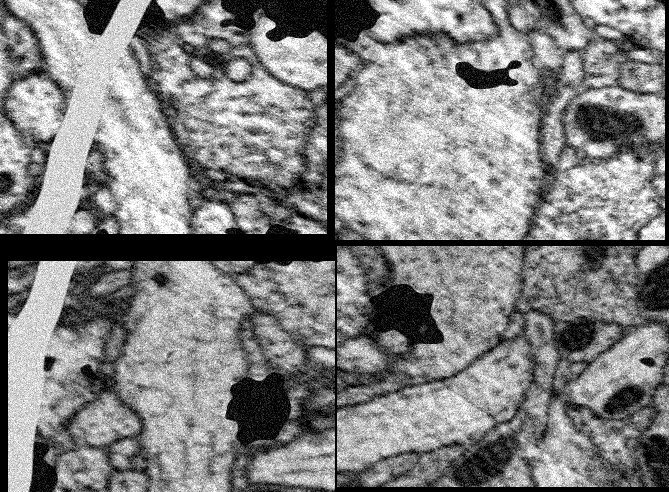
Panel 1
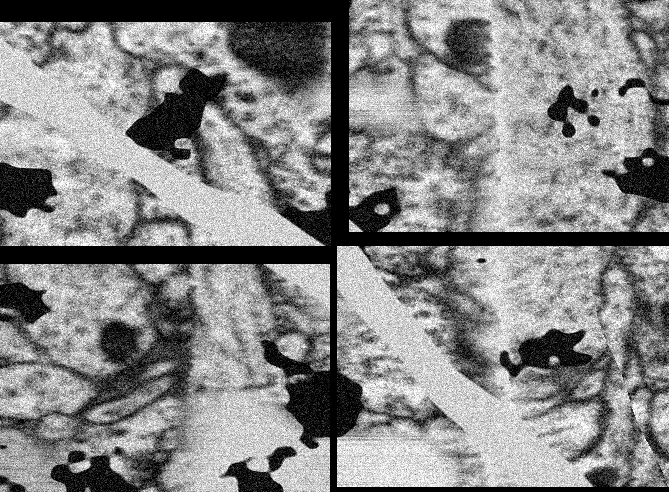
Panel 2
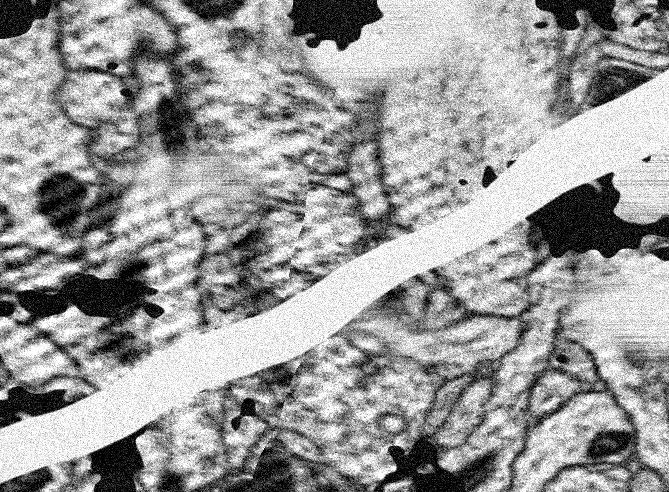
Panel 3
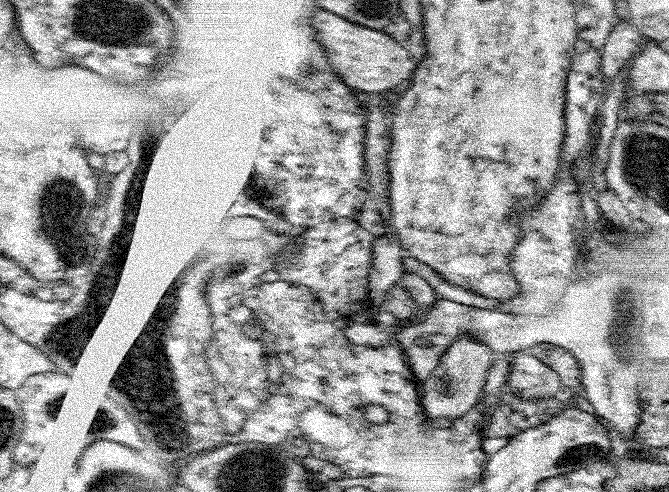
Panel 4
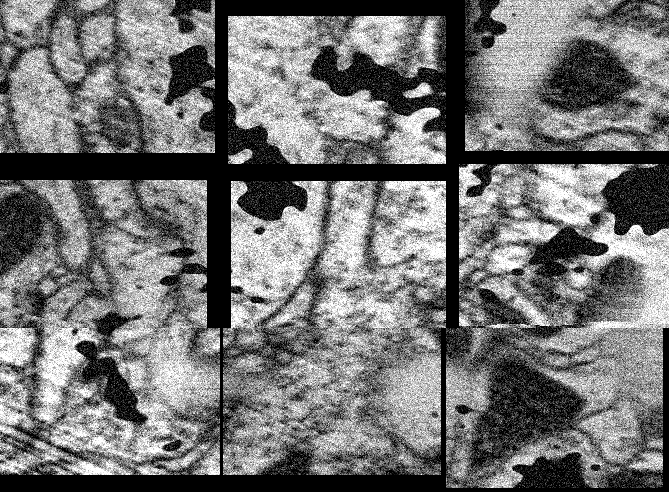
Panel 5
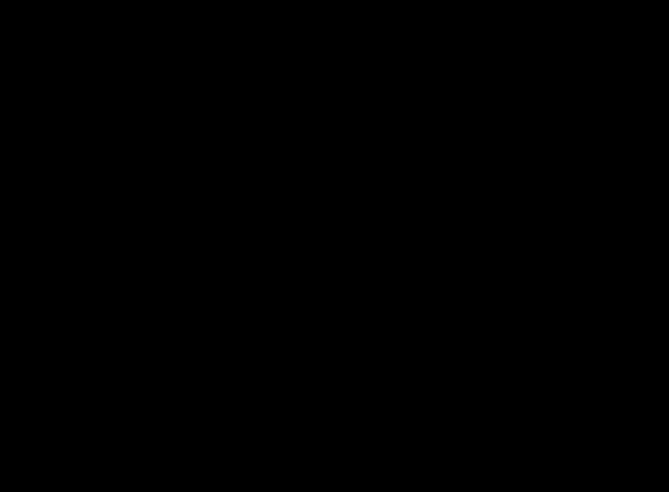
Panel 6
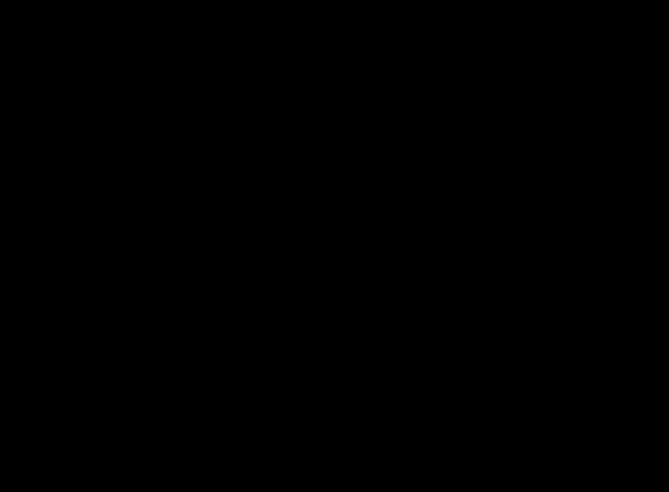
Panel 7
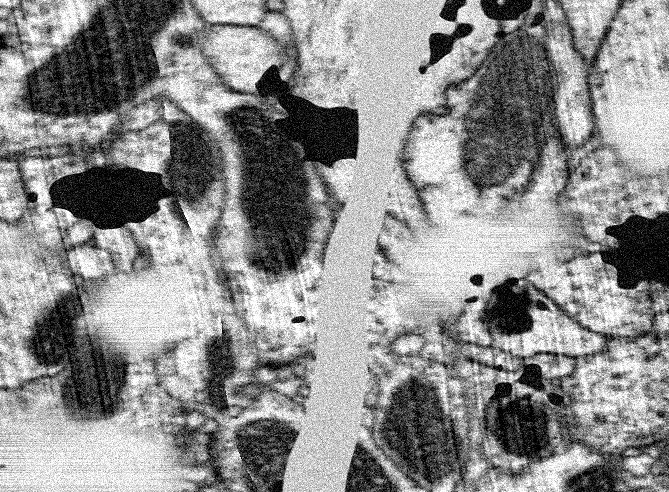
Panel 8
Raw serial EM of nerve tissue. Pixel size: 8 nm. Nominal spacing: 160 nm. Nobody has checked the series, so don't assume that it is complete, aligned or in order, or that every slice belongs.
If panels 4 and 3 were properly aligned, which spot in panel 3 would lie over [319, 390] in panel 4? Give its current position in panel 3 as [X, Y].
[323, 392]

